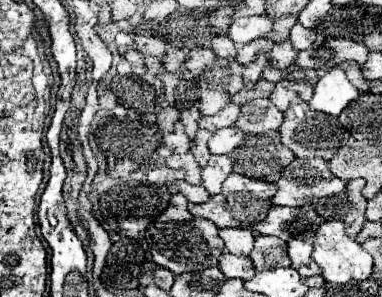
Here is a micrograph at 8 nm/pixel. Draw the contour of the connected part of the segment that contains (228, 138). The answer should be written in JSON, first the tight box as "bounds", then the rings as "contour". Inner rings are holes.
{"bounds":[209,126,245,154],"contour":[[[237,126],[221,128],[211,136],[209,150],[211,154],[233,154],[243,138],[245,138],[245,132],[241,132]]]}

